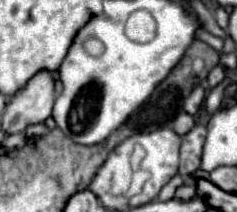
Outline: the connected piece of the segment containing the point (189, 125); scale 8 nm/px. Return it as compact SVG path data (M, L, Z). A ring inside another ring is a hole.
M180 112L176 118L174 118L174 124L172 124L172 128L174 128L174 132L178 132L178 136L184 136L184 134L188 134L192 128L194 128L194 118L190 116L190 114L186 114L186 112Z

